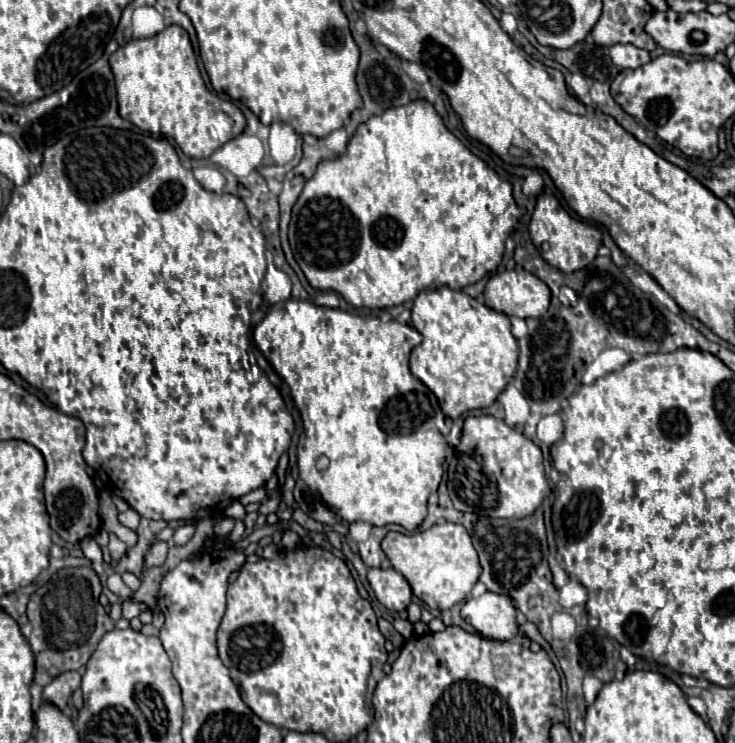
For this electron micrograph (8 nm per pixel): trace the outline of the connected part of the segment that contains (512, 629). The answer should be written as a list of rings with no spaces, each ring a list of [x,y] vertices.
[[[490,591],[476,599],[468,599],[462,607],[462,619],[480,635],[496,641],[510,641],[518,631],[518,623],[514,619],[514,601]]]

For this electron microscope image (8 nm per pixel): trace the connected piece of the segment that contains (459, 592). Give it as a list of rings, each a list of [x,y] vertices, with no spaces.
[[[458,523],[432,525],[430,529],[412,535],[390,531],[382,539],[382,551],[390,559],[392,567],[410,583],[412,593],[430,609],[450,609],[466,599],[482,571],[472,539],[464,525]]]

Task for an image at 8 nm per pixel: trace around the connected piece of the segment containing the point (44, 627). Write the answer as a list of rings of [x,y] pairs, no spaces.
[[[68,567],[54,573],[46,585],[30,595],[28,619],[32,623],[32,635],[28,641],[36,657],[34,683],[46,687],[60,673],[82,669],[102,635],[114,629],[112,619],[98,603],[100,591],[100,579],[90,567]]]

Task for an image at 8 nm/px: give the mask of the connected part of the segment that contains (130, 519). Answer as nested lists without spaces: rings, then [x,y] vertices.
[[[129,508],[127,511],[119,513],[118,519],[124,526],[136,530],[140,522],[140,515],[134,509]]]

